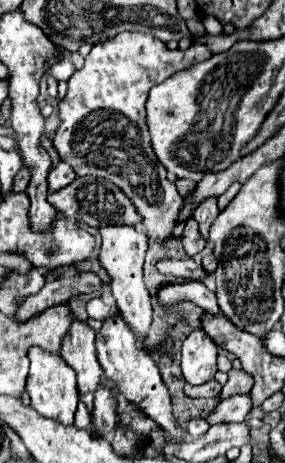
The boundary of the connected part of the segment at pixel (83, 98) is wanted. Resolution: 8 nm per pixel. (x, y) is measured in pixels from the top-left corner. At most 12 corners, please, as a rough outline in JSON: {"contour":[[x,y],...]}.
{"contour":[[140,32],[92,46],[54,148],[164,242],[182,208],[150,148],[152,86],[208,60]]}

